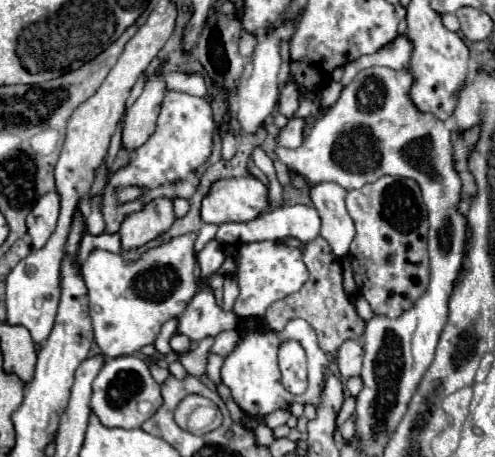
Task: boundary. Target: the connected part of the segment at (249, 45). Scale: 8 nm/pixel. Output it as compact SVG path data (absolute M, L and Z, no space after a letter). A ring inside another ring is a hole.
M242 30L242 38L240 38L240 54L242 54L244 58L252 56L256 44L258 44L258 38L252 36L252 34L248 34L246 30Z

